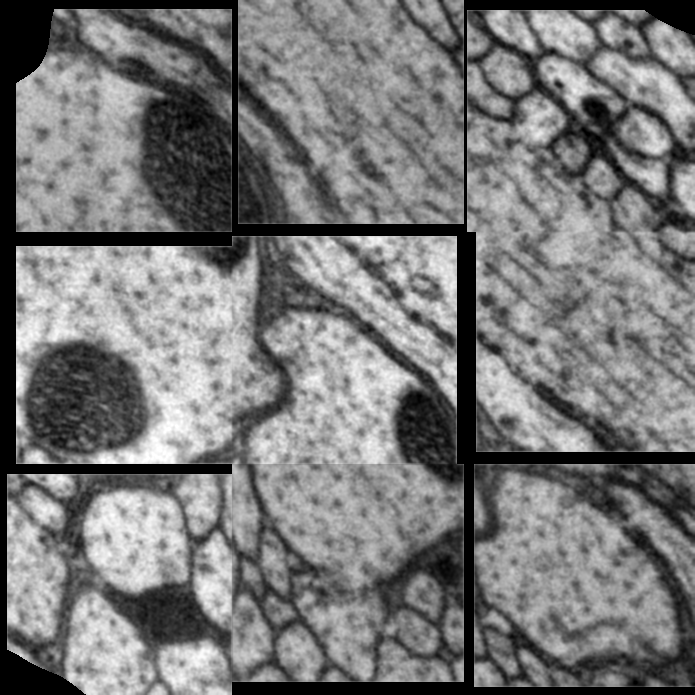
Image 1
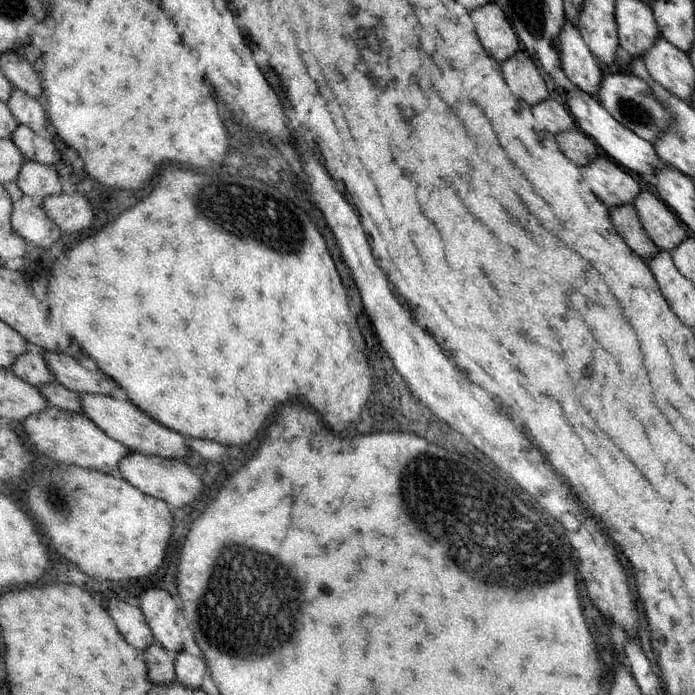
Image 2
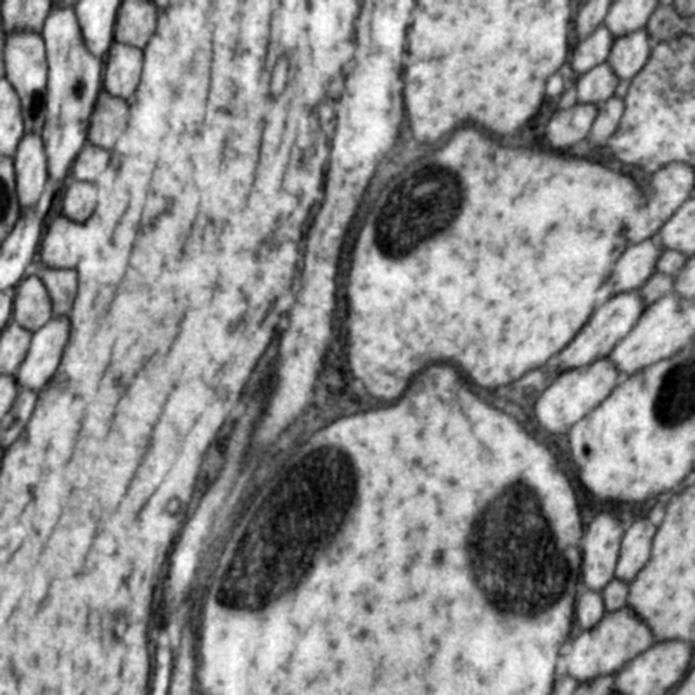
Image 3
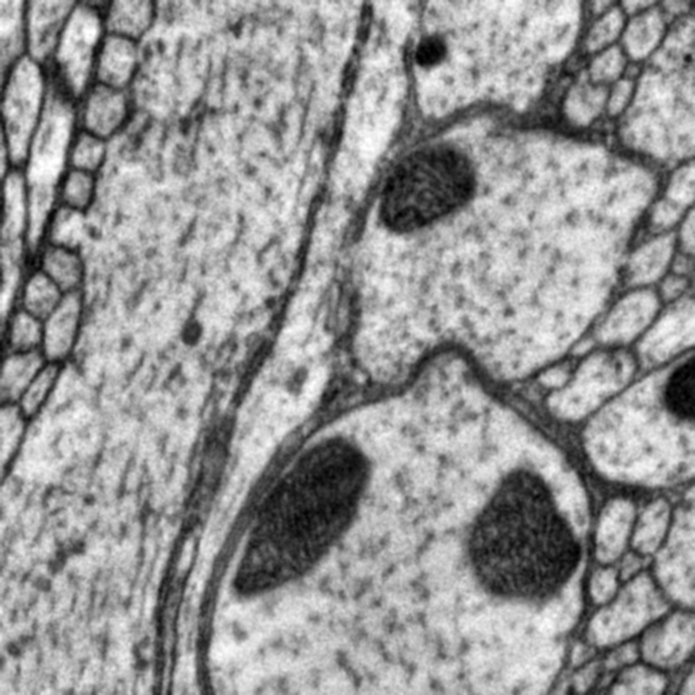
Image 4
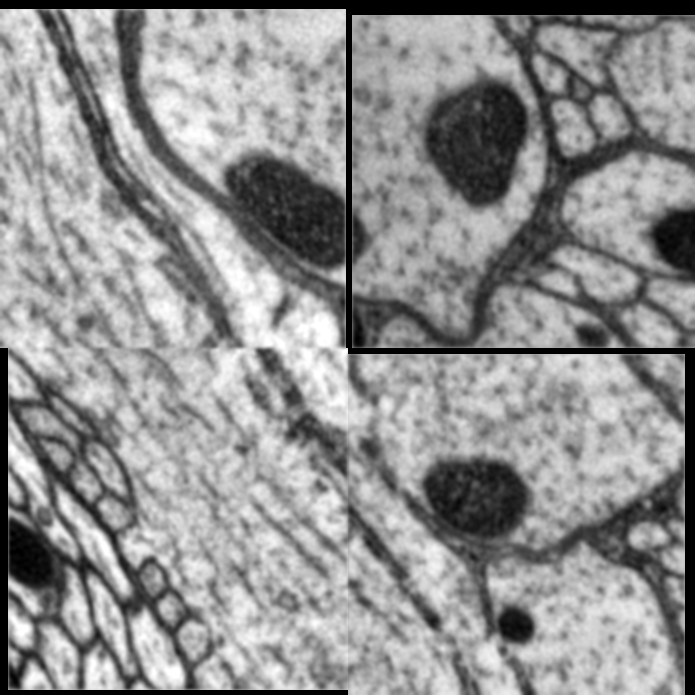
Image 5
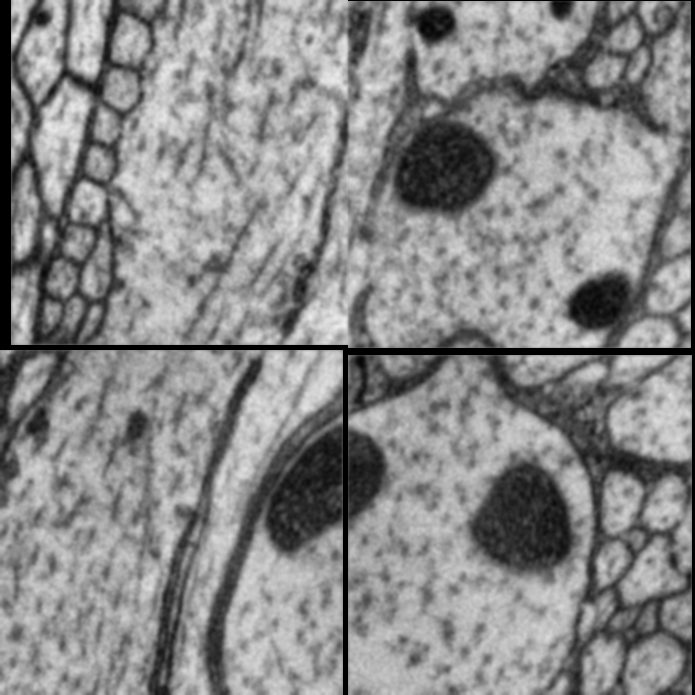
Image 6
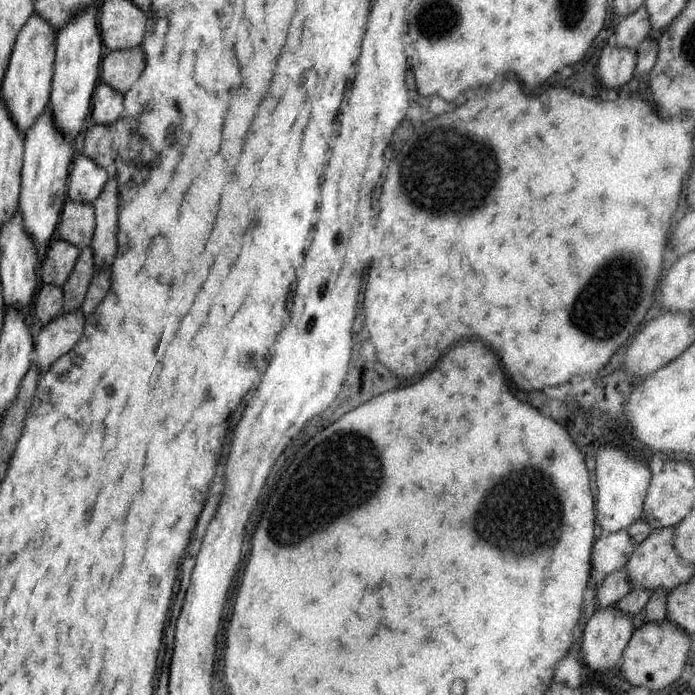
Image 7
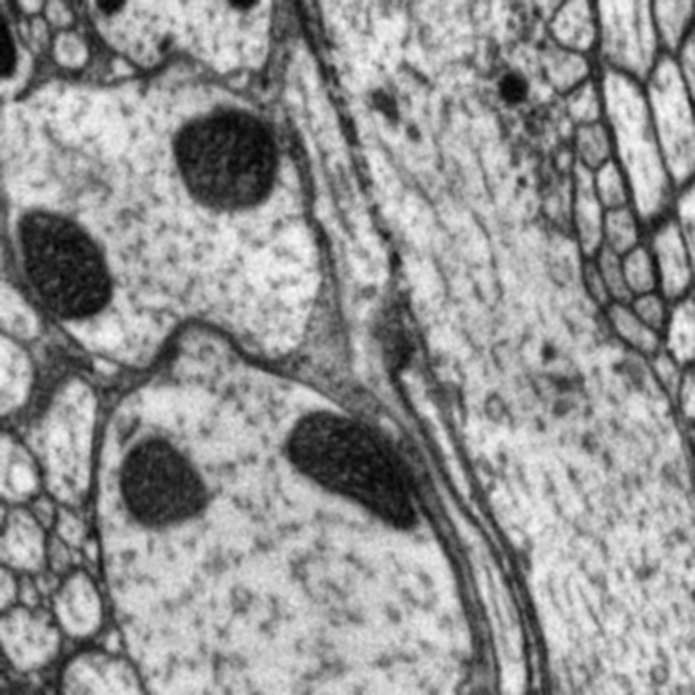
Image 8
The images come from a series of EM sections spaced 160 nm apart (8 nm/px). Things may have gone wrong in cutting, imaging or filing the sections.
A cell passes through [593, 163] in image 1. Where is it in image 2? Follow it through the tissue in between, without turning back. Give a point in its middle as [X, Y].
[554, 117]

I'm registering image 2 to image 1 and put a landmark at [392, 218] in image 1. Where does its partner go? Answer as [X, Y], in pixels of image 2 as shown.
[463, 323]

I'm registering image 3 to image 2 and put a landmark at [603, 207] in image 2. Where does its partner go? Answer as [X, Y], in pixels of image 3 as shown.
[73, 285]

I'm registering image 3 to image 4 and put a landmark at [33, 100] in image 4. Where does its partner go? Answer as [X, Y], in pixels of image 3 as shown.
[44, 96]

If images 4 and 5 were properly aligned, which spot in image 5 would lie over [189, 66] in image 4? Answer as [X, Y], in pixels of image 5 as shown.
[271, 646]

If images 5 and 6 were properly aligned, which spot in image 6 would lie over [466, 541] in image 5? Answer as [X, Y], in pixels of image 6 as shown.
[407, 138]

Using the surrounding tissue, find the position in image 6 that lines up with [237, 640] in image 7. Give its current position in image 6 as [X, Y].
[238, 630]

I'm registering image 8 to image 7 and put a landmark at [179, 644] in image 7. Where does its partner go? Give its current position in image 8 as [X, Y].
[522, 642]

